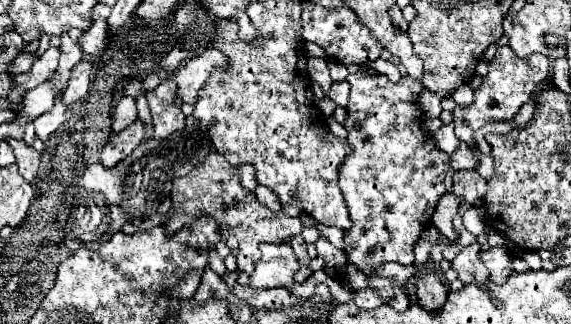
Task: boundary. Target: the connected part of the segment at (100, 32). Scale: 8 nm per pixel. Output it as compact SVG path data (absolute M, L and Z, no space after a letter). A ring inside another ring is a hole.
M97 19L93 21L93 25L77 39L77 45L83 49L83 53L97 55L97 51L101 51L109 41L107 35L107 21L105 19Z

